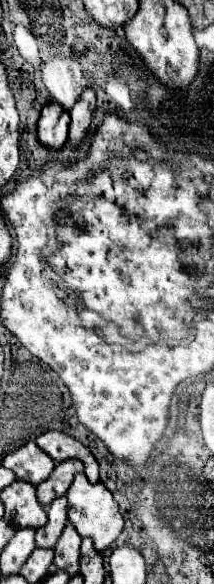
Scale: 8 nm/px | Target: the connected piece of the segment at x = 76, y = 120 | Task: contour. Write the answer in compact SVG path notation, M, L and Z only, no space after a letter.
M87 87L83 95L77 99L77 103L71 107L71 125L69 125L69 141L73 147L79 147L83 137L87 135L87 129L91 125L91 115L95 109L95 91Z

